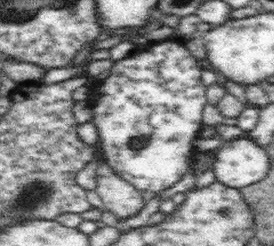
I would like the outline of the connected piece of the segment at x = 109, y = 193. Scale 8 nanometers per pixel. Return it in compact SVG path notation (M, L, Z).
M104 163L97 169L95 189L102 198L103 207L115 213L118 220L137 216L145 206L146 194L134 187L127 179L119 176L118 171Z

